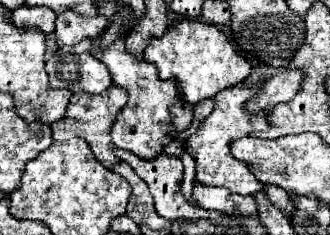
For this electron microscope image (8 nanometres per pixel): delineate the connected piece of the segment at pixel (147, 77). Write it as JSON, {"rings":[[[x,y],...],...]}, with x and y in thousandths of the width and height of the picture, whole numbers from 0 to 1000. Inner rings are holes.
{"rings":[[[288,170],[276,221],[312,272],[324,272],[342,349],[355,366],[385,374],[385,391],[391,391],[391,434],[361,477],[361,494],[336,545],[336,587],[342,587],[348,621],[391,638],[439,681],[476,672],[512,621],[512,596],[530,596],[524,494],[512,468],[518,443],[548,426],[530,340],[476,332],[476,289],[464,272],[445,272],[439,255],[421,255],[421,247],[385,230],[385,213],[373,204],[373,170],[361,187],[336,187],[336,204],[318,204],[318,213],[306,213],[300,170]]]}

